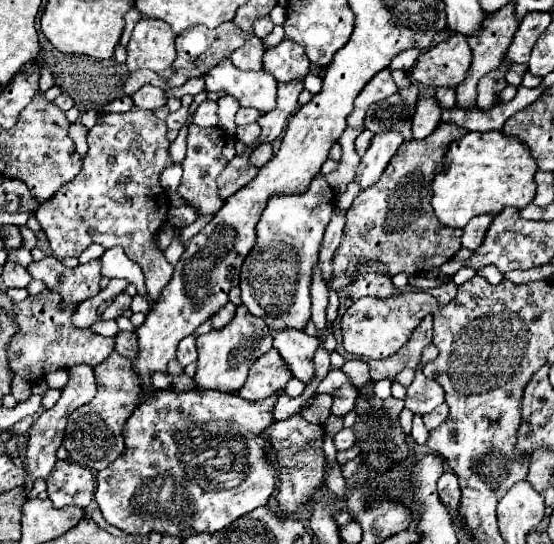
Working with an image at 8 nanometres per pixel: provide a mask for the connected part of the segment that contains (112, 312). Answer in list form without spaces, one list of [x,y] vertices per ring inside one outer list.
[[[120,292],[120,294],[112,300],[112,304],[104,310],[102,318],[118,318],[124,310],[130,308],[130,302],[132,302],[132,298],[130,298],[126,292]]]

